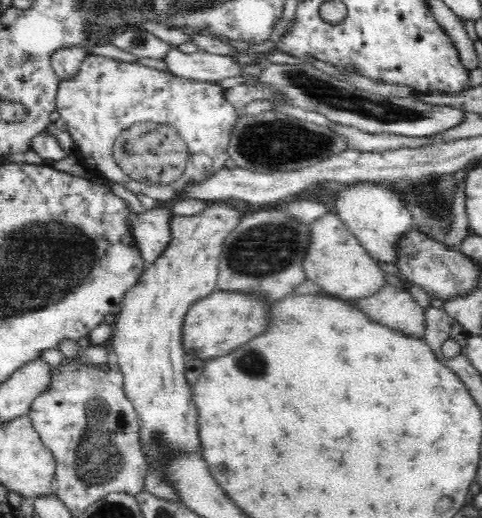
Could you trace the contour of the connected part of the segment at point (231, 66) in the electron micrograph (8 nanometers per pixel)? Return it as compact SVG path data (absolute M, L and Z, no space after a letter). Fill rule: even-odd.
M171 48L163 60L169 72L185 79L217 83L226 77L241 75L241 64L231 56L211 54L200 49L194 53L183 53Z

